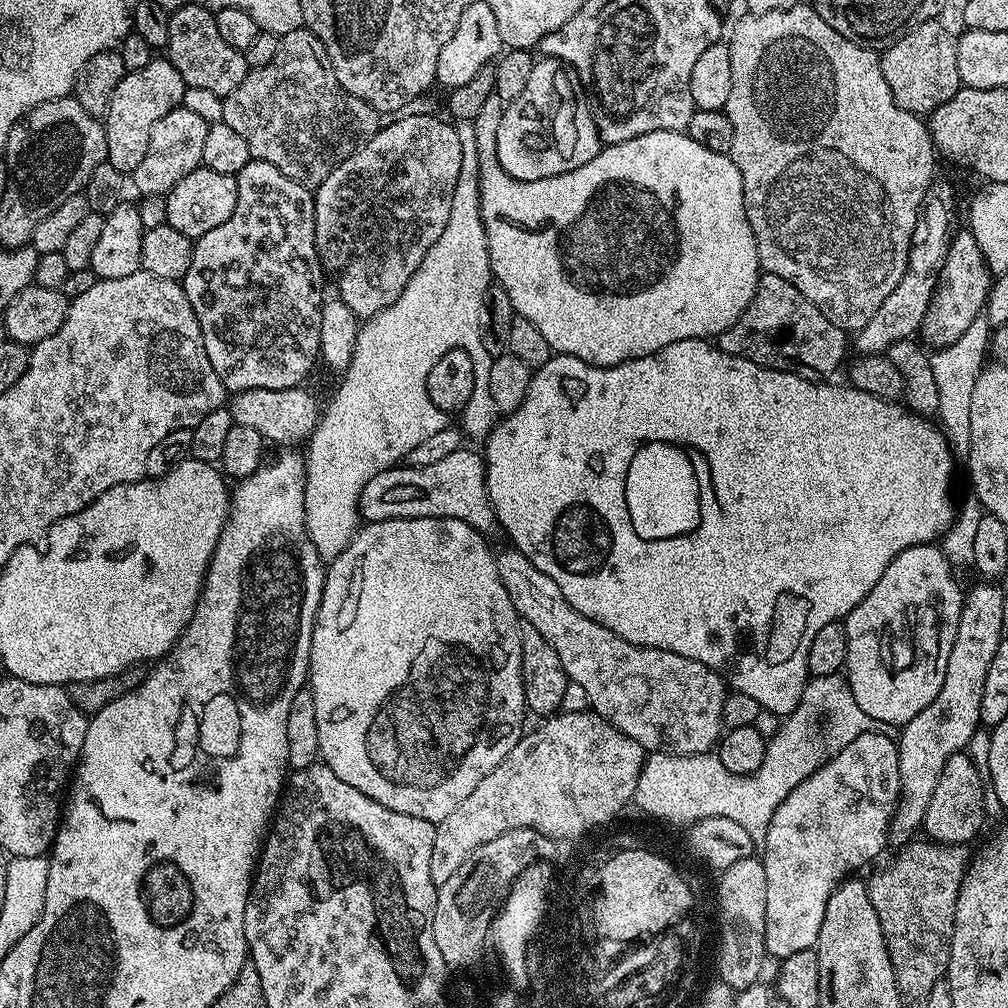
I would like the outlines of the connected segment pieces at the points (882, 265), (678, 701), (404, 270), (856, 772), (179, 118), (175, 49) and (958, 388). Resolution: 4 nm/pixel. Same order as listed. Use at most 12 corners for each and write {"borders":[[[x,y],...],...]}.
{"borders":[[[744,14],[722,110],[760,267],[834,325],[934,184],[880,56]],[[515,546],[498,578],[588,708],[645,753],[722,735],[726,681],[586,618]],[[447,119],[385,123],[314,190],[316,253],[357,318],[450,219]],[[867,732],[774,810],[766,950],[826,902],[890,840],[897,741]],[[183,106],[158,118],[130,174],[167,197],[204,163],[208,125]],[[213,9],[170,15],[166,59],[187,87],[222,98],[249,69]],[[981,314],[931,353],[939,419],[968,451],[974,382],[994,329]]]}

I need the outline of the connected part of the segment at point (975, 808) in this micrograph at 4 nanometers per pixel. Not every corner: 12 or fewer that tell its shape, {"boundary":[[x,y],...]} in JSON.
{"boundary":[[967,751],[942,766],[922,832],[968,844],[983,830],[983,782]]}

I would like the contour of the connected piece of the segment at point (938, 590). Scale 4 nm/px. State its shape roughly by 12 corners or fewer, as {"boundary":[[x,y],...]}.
{"boundary":[[935,543],[843,621],[848,685],[902,726],[938,698],[962,603]]}

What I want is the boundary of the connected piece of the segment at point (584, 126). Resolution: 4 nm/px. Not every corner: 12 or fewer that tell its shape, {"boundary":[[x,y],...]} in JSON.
{"boundary":[[560,61],[507,101],[496,153],[519,180],[586,166],[597,117]]}

